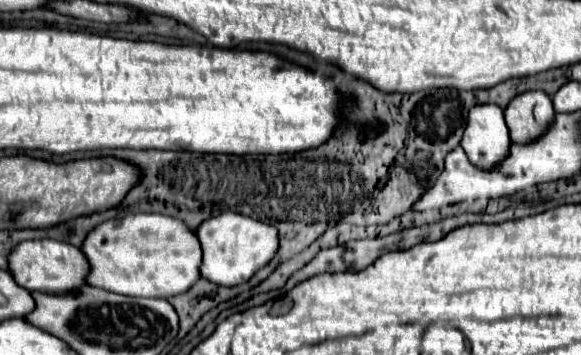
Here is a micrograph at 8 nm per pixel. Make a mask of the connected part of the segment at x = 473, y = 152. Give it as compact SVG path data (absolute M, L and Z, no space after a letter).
M494 103L472 107L460 145L476 167L498 167L512 145L504 111Z

